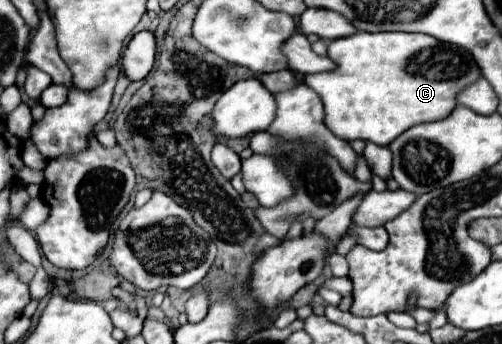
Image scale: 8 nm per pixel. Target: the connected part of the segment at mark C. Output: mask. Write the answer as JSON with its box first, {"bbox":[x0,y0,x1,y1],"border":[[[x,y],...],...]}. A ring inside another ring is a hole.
{"bbox":[305,31,481,146],"border":[[[357,31],[353,36],[329,42],[327,54],[339,68],[305,78],[305,84],[311,86],[325,104],[325,124],[343,140],[369,140],[379,146],[391,144],[415,124],[447,118],[457,106],[457,94],[481,78],[479,66],[465,48],[421,33]]]}

